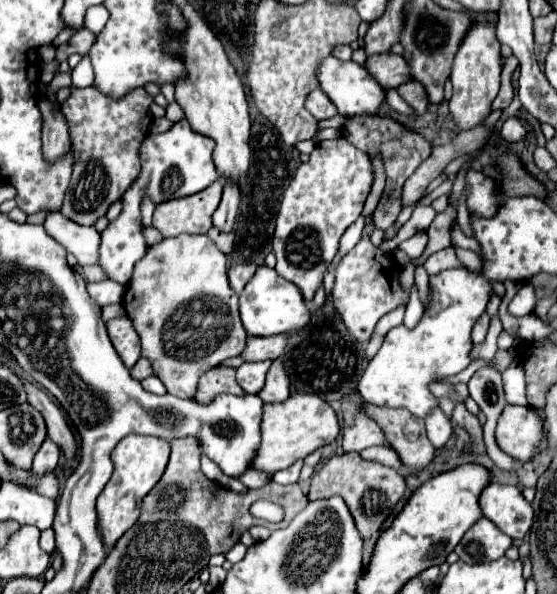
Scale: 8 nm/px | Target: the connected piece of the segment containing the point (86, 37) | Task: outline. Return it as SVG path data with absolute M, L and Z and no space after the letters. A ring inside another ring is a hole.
M88 28L78 30L68 42L64 42L62 46L56 48L56 62L64 62L70 54L80 54L80 56L84 56L84 54L92 48L94 40L96 40L96 34L90 32Z

